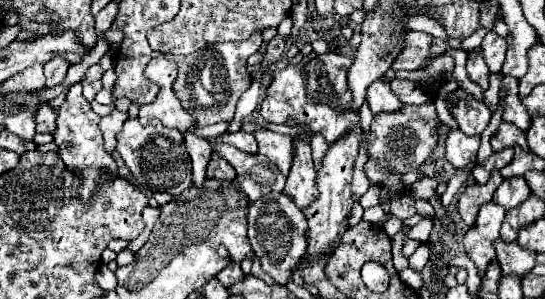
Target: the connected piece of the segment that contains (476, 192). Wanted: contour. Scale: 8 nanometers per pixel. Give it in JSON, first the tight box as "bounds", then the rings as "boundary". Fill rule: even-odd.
{"bounds":[458,170,504,226],"boundary":[[[492,170],[492,176],[490,176],[490,182],[480,186],[480,184],[472,184],[468,186],[460,198],[458,198],[458,214],[460,218],[472,226],[476,222],[476,214],[478,214],[478,208],[486,202],[492,202],[492,194],[496,192],[498,184],[502,182],[504,178],[498,174],[498,170]]]}

